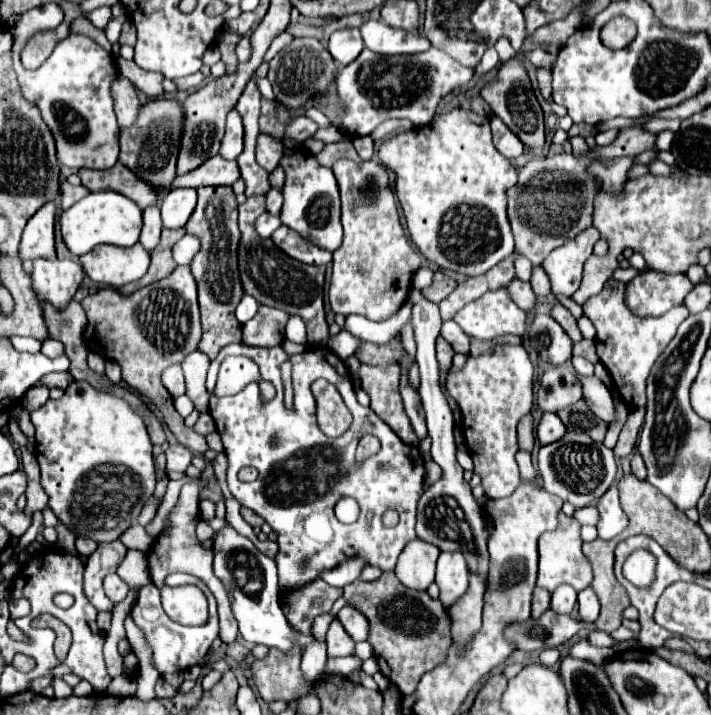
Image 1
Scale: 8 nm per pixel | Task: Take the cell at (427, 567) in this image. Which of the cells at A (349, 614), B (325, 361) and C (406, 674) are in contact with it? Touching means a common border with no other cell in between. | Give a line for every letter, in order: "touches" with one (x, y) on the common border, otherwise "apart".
A: apart
B: touches (401, 552)
C: touches (405, 585)

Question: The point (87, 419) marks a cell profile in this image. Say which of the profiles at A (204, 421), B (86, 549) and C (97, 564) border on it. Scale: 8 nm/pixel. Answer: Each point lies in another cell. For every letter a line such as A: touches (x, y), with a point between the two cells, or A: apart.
A: apart
B: touches (88, 538)
C: touches (108, 541)

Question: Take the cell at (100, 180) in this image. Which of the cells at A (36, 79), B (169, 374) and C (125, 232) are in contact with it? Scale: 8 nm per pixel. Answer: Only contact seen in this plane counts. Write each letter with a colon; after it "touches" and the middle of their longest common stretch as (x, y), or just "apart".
A: touches (97, 169)
B: apart
C: touches (120, 193)

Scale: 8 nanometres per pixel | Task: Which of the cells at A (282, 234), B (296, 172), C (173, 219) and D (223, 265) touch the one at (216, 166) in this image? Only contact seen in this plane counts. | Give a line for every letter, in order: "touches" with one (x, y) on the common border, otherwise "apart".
A: apart
B: apart
C: touches (184, 187)
D: touches (214, 185)

